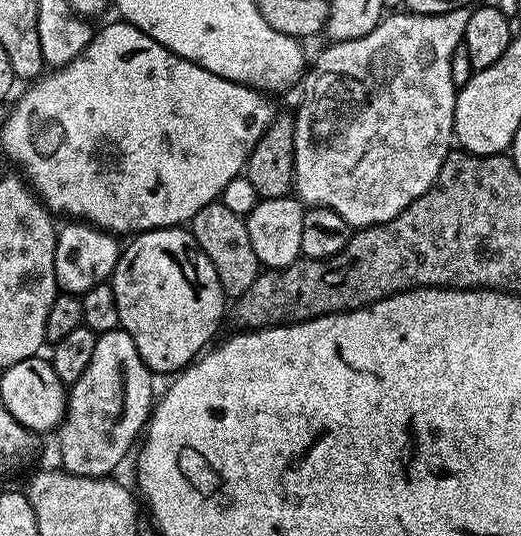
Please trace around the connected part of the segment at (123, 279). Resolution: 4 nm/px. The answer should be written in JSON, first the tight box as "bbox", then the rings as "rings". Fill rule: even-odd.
{"bbox":[112,227,228,374],"rings":[[[185,227],[140,232],[131,240],[134,241],[127,248],[125,245],[121,249],[112,277],[118,323],[125,332],[132,334],[132,342],[136,342],[136,350],[140,350],[140,358],[144,358],[151,372],[177,374],[193,364],[215,339],[213,336],[222,324],[222,315],[228,312],[228,297],[222,291],[220,278],[216,278],[212,262],[208,262],[204,250],[200,250],[196,238]]]}

